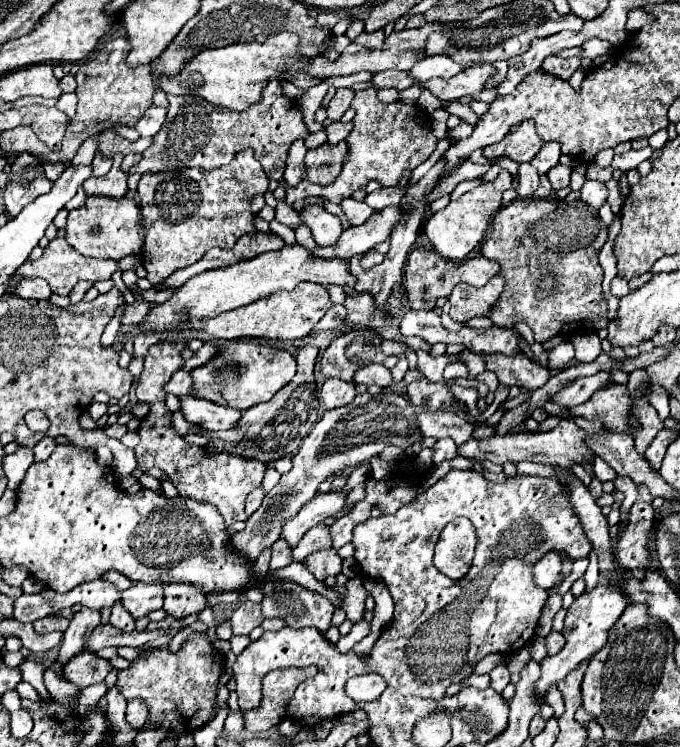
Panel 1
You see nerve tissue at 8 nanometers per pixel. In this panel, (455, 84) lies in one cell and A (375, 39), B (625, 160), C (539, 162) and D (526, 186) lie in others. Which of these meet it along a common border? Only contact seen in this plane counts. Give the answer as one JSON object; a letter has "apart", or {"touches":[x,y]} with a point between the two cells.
{"A":"apart","B":"apart","C":"apart","D":"apart"}

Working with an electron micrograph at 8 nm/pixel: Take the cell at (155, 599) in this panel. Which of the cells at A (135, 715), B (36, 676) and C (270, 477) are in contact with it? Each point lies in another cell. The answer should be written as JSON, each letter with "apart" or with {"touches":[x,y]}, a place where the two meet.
{"A":"apart","B":"apart","C":"apart"}

